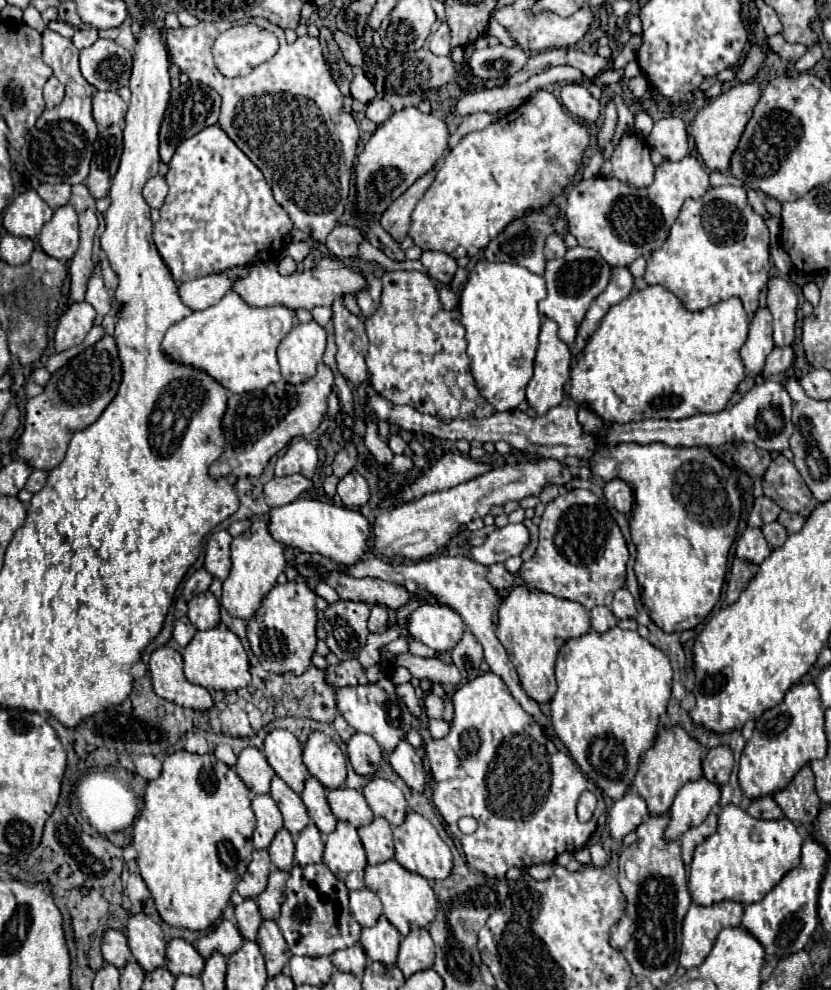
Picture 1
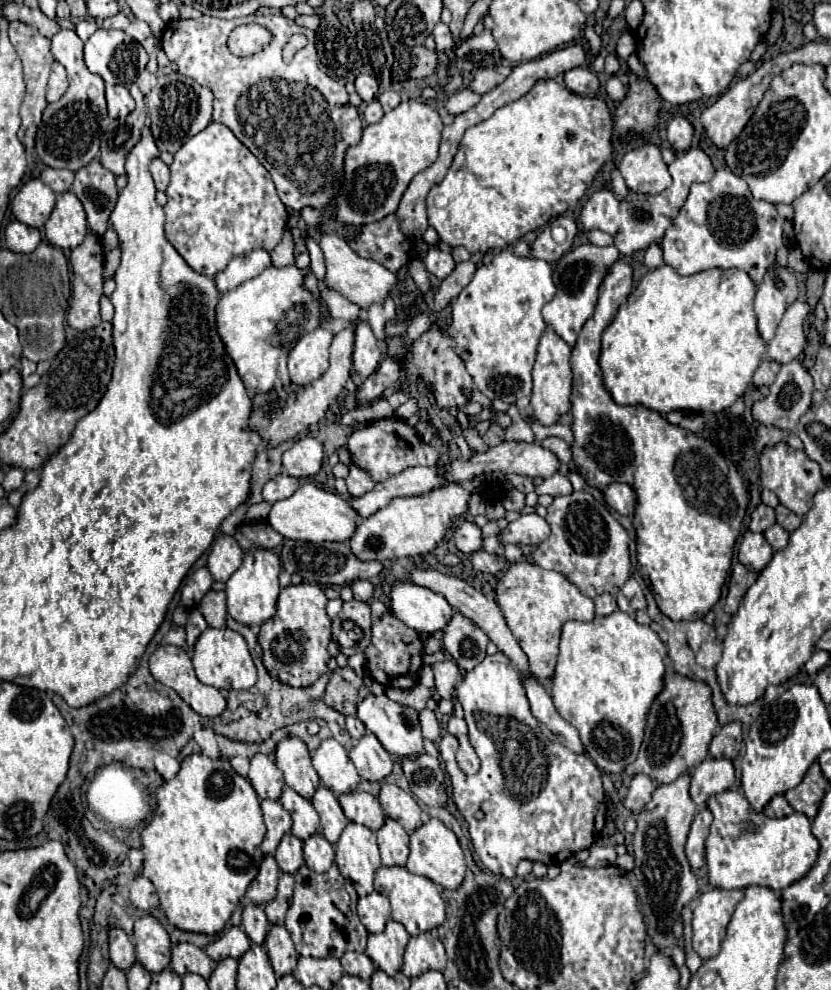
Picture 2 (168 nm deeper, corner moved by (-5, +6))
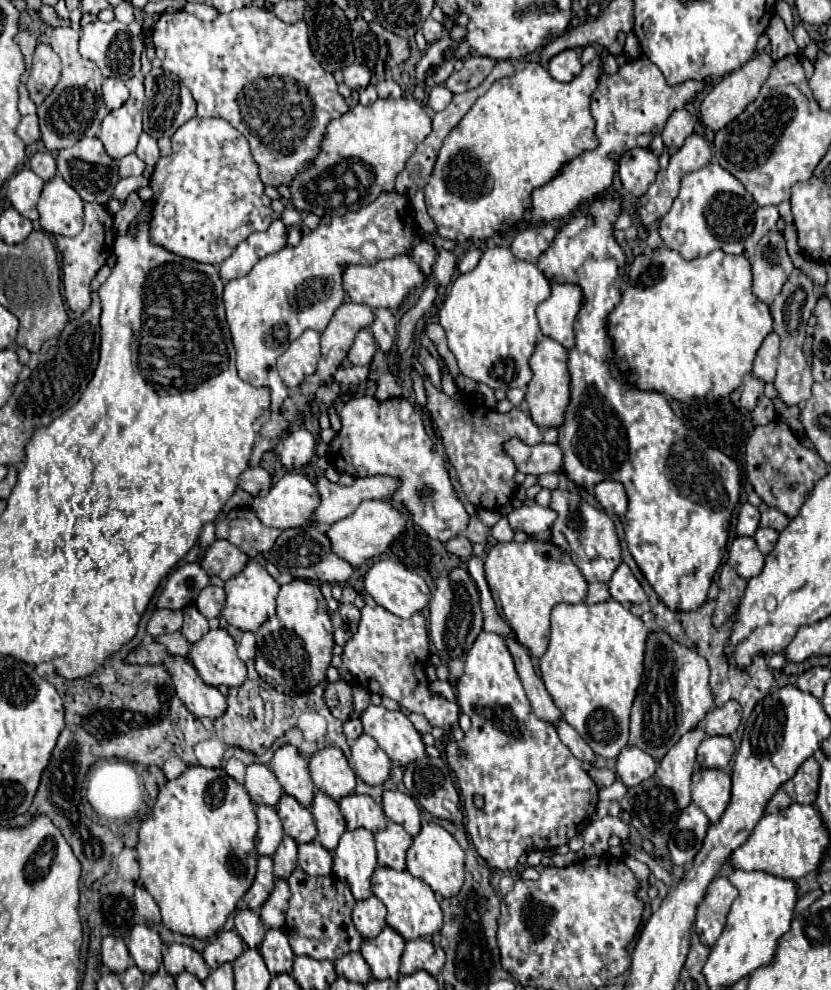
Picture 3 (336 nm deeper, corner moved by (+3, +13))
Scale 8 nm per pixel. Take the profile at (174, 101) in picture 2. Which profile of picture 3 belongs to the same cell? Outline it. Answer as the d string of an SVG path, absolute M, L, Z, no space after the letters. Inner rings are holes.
M152 68L150 74L144 78L144 88L146 88L146 102L144 102L144 132L150 134L152 138L172 138L172 134L192 120L196 116L196 102L192 100L192 94L180 80L170 74L164 68Z

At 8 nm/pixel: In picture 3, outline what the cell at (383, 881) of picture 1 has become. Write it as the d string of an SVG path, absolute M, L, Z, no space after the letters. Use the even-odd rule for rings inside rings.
M376 868L376 872L372 874L372 892L388 908L386 914L388 926L392 926L402 938L406 940L420 938L420 936L430 938L434 932L442 928L442 910L432 888L424 880L412 876L408 870Z

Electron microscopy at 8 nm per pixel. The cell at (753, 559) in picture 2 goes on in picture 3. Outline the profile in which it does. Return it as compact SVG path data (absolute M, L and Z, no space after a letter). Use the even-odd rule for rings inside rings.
M738 536L730 550L728 550L728 564L746 580L750 580L752 576L760 574L762 566L764 566L764 554L760 552L758 544L754 538L748 536Z

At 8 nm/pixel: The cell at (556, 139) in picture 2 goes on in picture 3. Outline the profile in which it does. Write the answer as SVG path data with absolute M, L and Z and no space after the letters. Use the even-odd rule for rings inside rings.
M600 58L586 64L572 82L556 82L538 62L516 62L516 74L502 78L476 100L460 124L446 136L430 182L424 188L426 208L438 226L442 238L478 244L496 238L500 232L522 222L526 210L532 210L532 192L552 178L576 156L594 150L598 138L594 134L594 118L590 114L592 92L600 76Z

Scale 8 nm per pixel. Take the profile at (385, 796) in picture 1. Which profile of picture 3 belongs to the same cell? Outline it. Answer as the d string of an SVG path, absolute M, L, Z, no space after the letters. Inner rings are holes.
M384 790L382 808L386 818L400 824L410 836L420 832L420 808L416 802L400 790Z

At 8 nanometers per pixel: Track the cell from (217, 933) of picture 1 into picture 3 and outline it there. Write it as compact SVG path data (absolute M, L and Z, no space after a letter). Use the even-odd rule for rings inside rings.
M228 930L228 932L220 932L212 942L208 942L202 956L210 968L216 968L224 962L236 960L242 954L242 950L244 950L244 942L240 940L238 932Z

